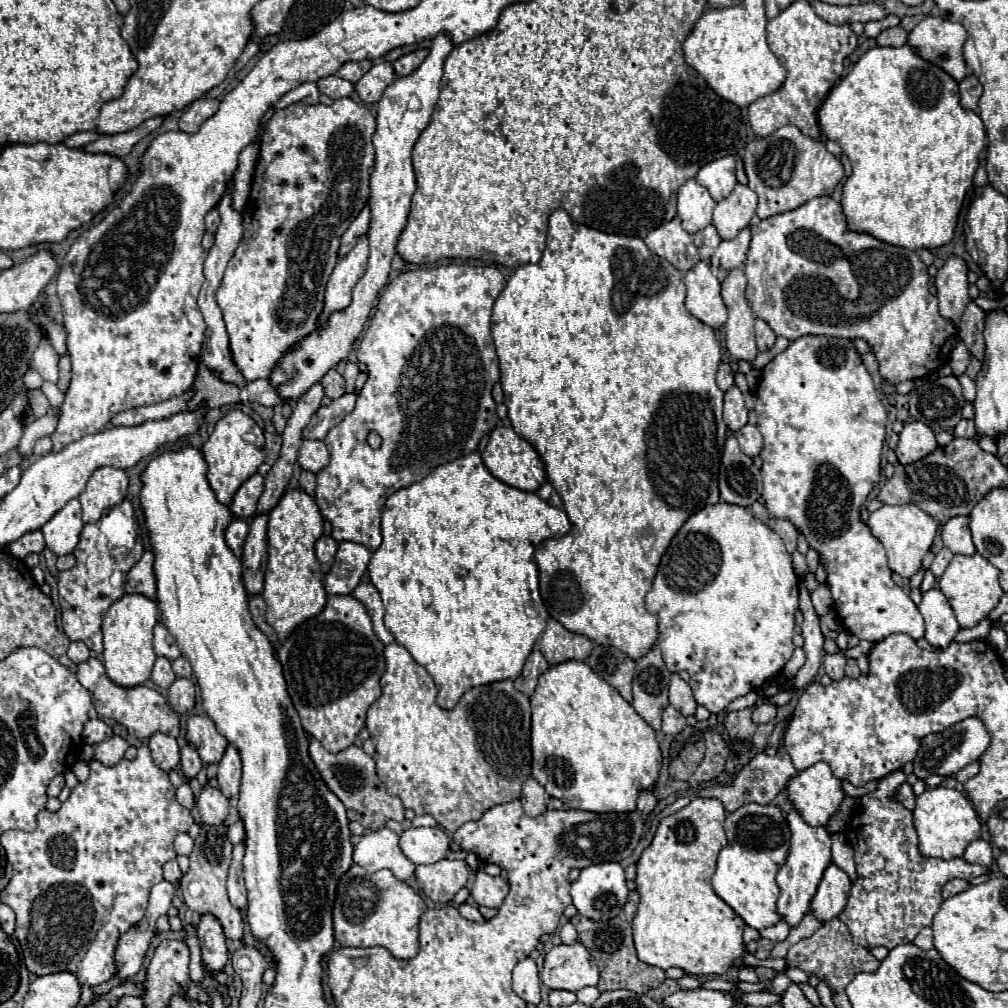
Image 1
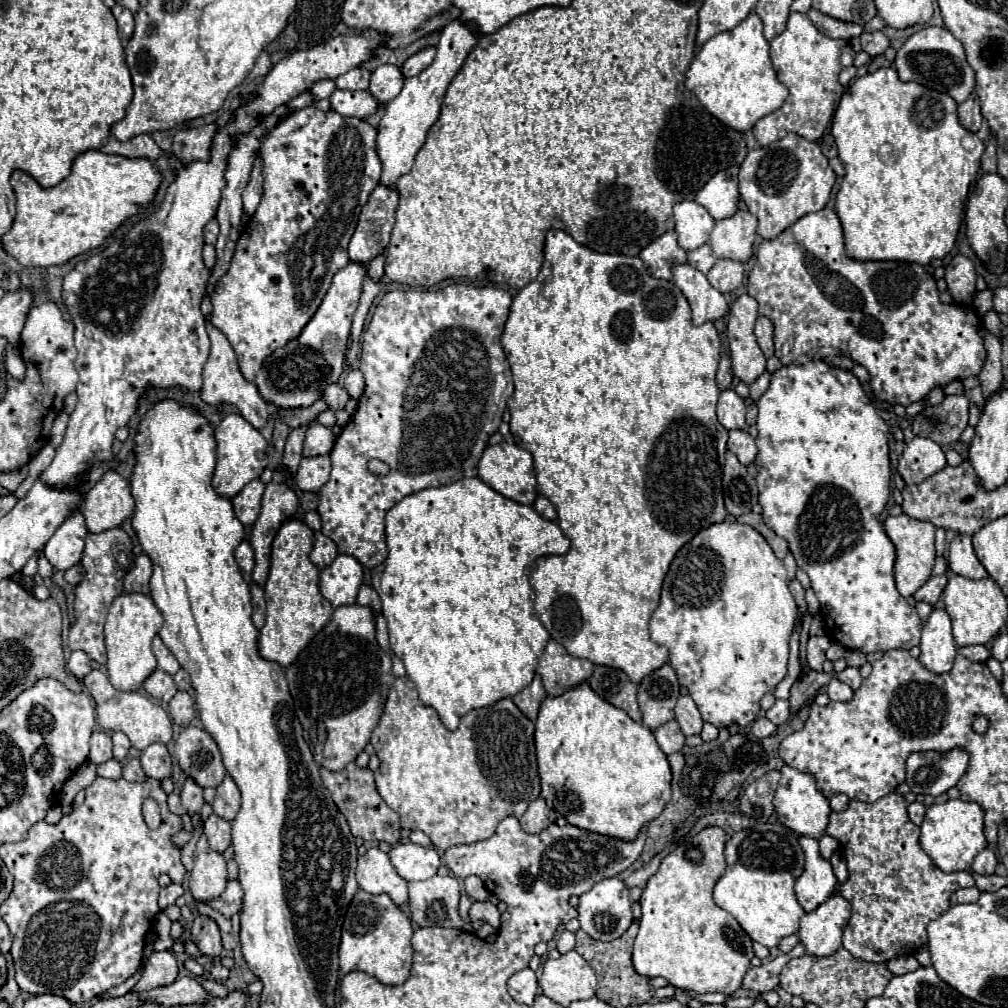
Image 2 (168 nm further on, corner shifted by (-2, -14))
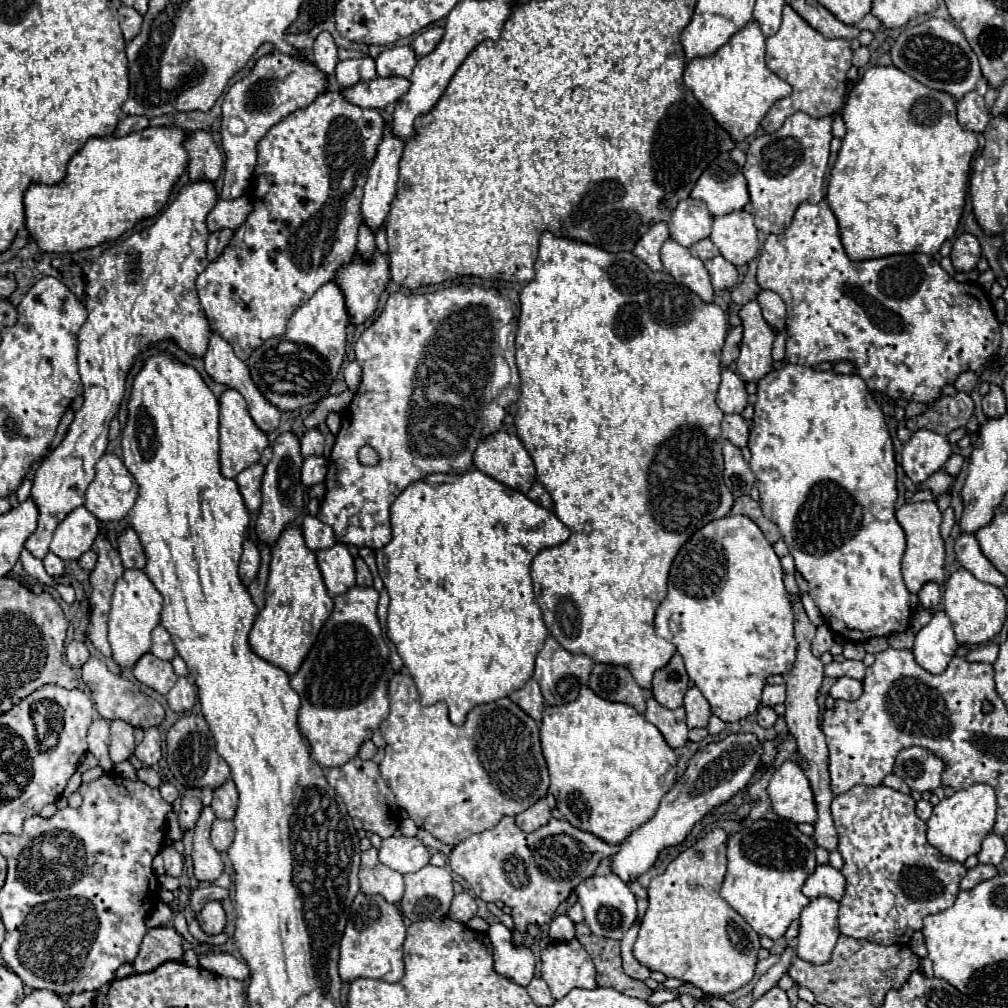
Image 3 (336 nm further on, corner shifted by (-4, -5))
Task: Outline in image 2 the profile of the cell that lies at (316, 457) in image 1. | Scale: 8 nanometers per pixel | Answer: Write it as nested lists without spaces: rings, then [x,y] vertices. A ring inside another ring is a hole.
[[[304,457],[300,461],[300,469],[294,477],[294,483],[302,491],[318,491],[330,479],[330,459],[324,457]]]

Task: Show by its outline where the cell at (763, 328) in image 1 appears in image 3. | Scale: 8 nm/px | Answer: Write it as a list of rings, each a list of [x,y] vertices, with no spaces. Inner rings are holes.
[[[760,290],[756,300],[760,304],[760,310],[762,310],[762,316],[766,318],[766,322],[780,332],[786,326],[786,308],[784,308],[782,298],[778,294],[774,294],[772,290]]]

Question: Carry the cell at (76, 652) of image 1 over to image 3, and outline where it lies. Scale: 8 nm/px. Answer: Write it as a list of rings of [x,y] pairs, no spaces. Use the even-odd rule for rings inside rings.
[[[70,642],[68,646],[66,646],[66,658],[68,658],[68,664],[72,666],[72,668],[80,668],[88,658],[90,658],[90,652],[88,652],[88,648],[84,646],[84,642]]]

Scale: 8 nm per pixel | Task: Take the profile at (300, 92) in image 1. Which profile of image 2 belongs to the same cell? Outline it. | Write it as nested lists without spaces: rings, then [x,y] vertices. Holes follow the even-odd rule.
[[[326,79],[326,81],[318,81],[314,87],[312,87],[312,97],[314,101],[320,101],[320,99],[328,99],[334,91],[334,81],[332,79]]]

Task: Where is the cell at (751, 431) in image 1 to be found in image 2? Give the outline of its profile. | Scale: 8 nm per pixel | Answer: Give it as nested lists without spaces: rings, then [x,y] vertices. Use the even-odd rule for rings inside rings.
[[[730,431],[728,439],[728,449],[738,457],[742,465],[750,465],[756,457],[756,441],[750,437],[748,431]]]

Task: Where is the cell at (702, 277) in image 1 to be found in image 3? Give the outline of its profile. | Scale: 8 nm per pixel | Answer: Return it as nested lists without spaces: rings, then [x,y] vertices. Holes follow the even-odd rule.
[[[668,238],[662,244],[660,260],[664,264],[664,270],[672,278],[678,278],[678,282],[682,282],[692,292],[696,292],[704,302],[712,302],[714,288],[710,284],[710,274],[704,268],[704,262],[700,258],[692,256],[688,248],[684,248],[678,242],[674,242],[672,238]]]

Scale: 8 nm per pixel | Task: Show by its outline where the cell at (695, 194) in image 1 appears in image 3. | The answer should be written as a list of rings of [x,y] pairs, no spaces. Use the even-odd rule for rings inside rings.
[[[686,198],[672,212],[672,220],[668,224],[670,238],[676,240],[678,244],[690,248],[698,240],[710,236],[712,222],[714,222],[714,218],[708,212],[704,202],[694,200],[694,198]]]

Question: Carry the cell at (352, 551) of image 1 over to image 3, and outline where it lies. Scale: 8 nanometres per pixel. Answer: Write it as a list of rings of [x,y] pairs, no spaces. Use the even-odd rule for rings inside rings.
[[[336,544],[326,550],[316,550],[318,568],[322,572],[328,594],[334,598],[338,594],[348,592],[356,584],[354,558],[350,556],[344,544]]]

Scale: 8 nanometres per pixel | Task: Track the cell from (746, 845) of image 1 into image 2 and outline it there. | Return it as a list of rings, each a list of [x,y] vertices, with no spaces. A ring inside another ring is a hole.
[[[764,823],[738,831],[724,849],[728,867],[714,885],[714,901],[740,923],[752,941],[764,947],[776,947],[784,937],[798,933],[798,921],[804,915],[794,895],[794,881],[804,869],[798,837],[782,823]]]

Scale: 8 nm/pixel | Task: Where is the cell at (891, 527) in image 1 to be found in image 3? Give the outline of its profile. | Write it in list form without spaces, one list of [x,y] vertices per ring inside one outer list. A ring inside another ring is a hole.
[[[910,502],[904,504],[900,510],[896,510],[896,518],[900,526],[906,532],[906,552],[902,558],[902,576],[906,588],[916,594],[926,582],[936,582],[938,586],[944,584],[944,540],[940,536],[940,522],[942,522],[942,512],[938,510],[936,502]]]

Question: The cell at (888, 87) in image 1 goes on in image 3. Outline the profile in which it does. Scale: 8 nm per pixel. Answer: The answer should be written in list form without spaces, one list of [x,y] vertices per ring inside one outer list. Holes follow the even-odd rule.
[[[874,66],[866,70],[860,82],[852,88],[850,96],[846,98],[844,104],[844,122],[846,122],[846,136],[842,138],[842,148],[838,152],[836,164],[832,166],[830,172],[830,182],[826,190],[826,202],[830,204],[836,220],[838,220],[838,230],[842,238],[842,246],[848,254],[850,260],[870,260],[870,258],[884,258],[890,254],[912,254],[912,252],[922,252],[922,254],[936,254],[942,246],[942,242],[950,240],[958,228],[958,220],[962,216],[962,208],[966,202],[966,190],[968,190],[968,176],[970,176],[970,162],[974,152],[978,150],[976,134],[964,130],[958,120],[956,120],[956,102],[950,94],[930,90],[916,82],[912,76],[904,74],[902,70],[894,66]]]

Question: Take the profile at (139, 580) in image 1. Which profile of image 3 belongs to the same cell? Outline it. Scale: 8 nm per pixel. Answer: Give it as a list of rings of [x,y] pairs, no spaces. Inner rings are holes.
[[[126,528],[118,534],[118,552],[122,558],[124,568],[138,568],[142,570],[146,566],[146,556],[140,546],[140,540],[132,528]]]

